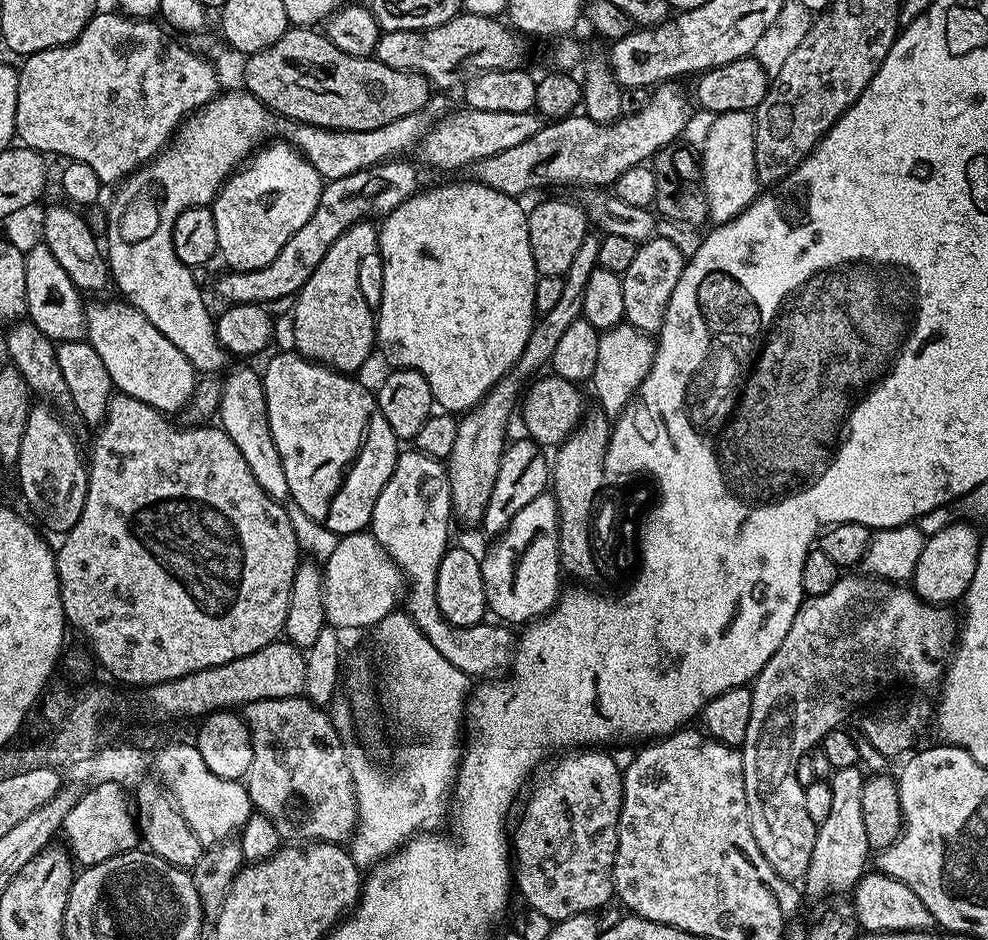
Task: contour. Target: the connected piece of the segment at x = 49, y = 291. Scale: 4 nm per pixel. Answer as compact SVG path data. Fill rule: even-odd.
M43 242L34 246L33 249L24 253L26 262L26 302L28 310L27 319L46 338L53 342L74 342L85 339L88 335L86 330L86 304L82 299L79 288L70 282L70 274L62 270L62 265L54 259L54 254L50 254Z

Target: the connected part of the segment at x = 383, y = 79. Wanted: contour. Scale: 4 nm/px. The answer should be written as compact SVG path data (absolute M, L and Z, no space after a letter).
M312 26L289 27L288 31L282 34L282 38L278 38L278 42L266 46L266 50L258 50L251 53L245 60L248 61L244 64L243 87L250 95L262 101L277 116L285 116L287 120L294 120L298 124L309 124L310 126L318 126L319 128L333 128L334 130L342 130L343 132L378 130L378 126L386 126L389 122L398 122L398 118L406 118L406 114L414 114L414 110L422 110L422 106L426 106L426 102L432 99L434 95L432 85L429 84L428 80L422 74L407 72L406 70L394 70L390 66L378 62L375 58L342 54L342 50L338 50L338 46L334 46L334 42L330 42L323 31L317 30Z

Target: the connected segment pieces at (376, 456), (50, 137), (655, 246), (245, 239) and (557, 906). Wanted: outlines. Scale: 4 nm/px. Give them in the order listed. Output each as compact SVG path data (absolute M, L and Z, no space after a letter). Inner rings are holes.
M295 350L278 353L262 368L262 379L270 434L274 438L274 446L278 446L282 470L286 470L291 503L310 514L314 522L336 533L337 537L365 531L371 525L374 502L378 502L382 486L386 486L386 482L390 482L390 474L394 474L398 455L396 435L394 430L390 430L390 422L382 418L373 389L335 368L306 360Z
M100 10L74 42L23 57L18 68L16 140L23 147L33 148L41 154L53 152L56 156L65 156L63 159L68 162L86 162L104 186L119 185L140 165L154 159L185 119L197 108L209 104L221 91L222 85L215 70L202 57L171 40L176 38L159 23L152 23L156 22L126 16L116 10Z
M653 235L651 240L645 240L637 247L634 263L624 271L622 277L624 320L630 326L649 334L660 333L662 322L666 322L670 296L674 294L674 286L678 286L678 278L682 278L685 263L686 253L678 250L678 246L674 246L674 242L665 236Z
M276 143L268 146L273 148L257 151L247 163L237 168L220 187L220 193L210 205L214 226L218 229L219 255L222 260L224 256L227 267L233 272L253 272L274 262L274 258L278 258L278 250L282 250L282 246L286 246L286 242L290 242L290 238L310 222L310 214L314 214L314 206L318 206L318 198L324 189L325 180L301 152L287 143Z
M599 747L568 750L553 759L531 781L527 792L528 801L516 820L516 829L513 827L510 832L515 887L524 895L531 911L546 914L546 918L554 922L574 918L574 914L583 912L599 913L614 896L614 854L618 850L618 822L624 793L621 765L616 765L615 758L608 750Z

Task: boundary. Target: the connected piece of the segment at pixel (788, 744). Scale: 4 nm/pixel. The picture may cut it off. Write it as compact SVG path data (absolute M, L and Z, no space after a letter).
M856 574L845 575L840 581L836 583L827 594L818 594L817 596L809 596L805 599L804 603L800 605L798 614L794 614L794 622L790 622L790 630L786 630L786 638L782 638L782 646L778 646L778 650L774 650L774 654L770 658L770 662L766 662L766 666L762 666L760 673L756 675L754 683L751 685L752 689L752 705L750 706L750 726L746 728L746 738L742 745L742 770L744 771L744 781L746 782L746 802L748 803L748 813L750 814L750 822L752 823L752 829L754 830L754 838L758 842L758 846L762 850L762 854L766 858L766 862L770 862L770 866L774 866L774 870L777 874L781 876L782 879L789 882L800 882L803 881L806 870L810 866L810 856L814 854L814 838L816 837L816 830L818 825L808 819L806 814L806 806L804 805L804 790L801 784L798 782L796 777L796 767L800 760L805 759L808 753L812 751L813 748L819 745L820 741L823 740L826 733L835 728L841 727L845 722L844 719L855 710L859 704L868 704L871 702L875 696L880 696L883 694L887 688L892 688L895 684L913 684L916 688L928 688L931 684L939 685L941 683L942 677L946 671L946 661L949 659L950 653L953 651L954 645L958 640L958 620L951 616L949 609L944 606L937 606L934 604L928 604L925 600L921 600L919 596L916 595L915 591L911 587L901 586L896 582L889 582L887 580L881 580L879 578L869 578L867 575L859 574L860 576L852 576Z

